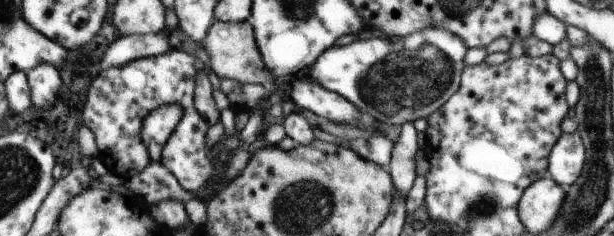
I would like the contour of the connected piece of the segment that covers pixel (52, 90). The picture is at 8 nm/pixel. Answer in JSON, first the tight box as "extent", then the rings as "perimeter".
{"extent":[26,62,64,110],"perimeter":[[[42,62],[29,70],[26,76],[30,86],[31,104],[38,110],[48,110],[64,90],[59,69],[48,62]]]}

